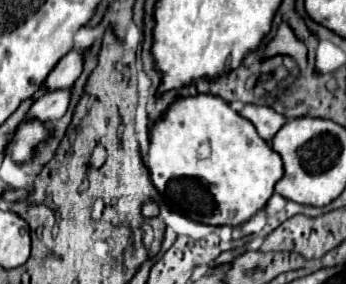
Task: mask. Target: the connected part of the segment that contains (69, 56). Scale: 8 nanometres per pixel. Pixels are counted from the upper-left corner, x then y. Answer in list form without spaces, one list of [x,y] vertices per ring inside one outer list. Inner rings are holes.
[[[71,50],[49,72],[49,76],[43,82],[43,88],[47,92],[65,90],[79,78],[81,70],[83,70],[83,50]]]

